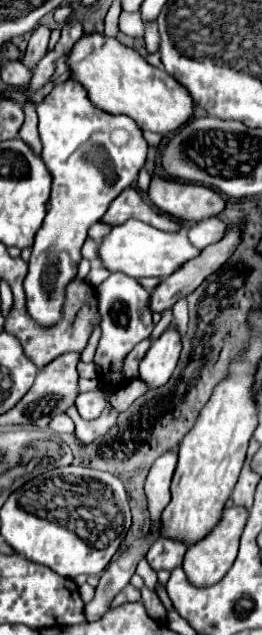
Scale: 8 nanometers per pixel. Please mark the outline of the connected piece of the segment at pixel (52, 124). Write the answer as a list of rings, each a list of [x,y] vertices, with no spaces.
[[[74,81],[54,87],[36,107],[36,113],[42,143],[40,155],[54,181],[50,211],[32,247],[24,293],[30,317],[38,325],[56,325],[60,321],[60,305],[64,305],[64,289],[78,273],[78,263],[82,261],[80,249],[90,225],[100,221],[110,203],[136,183],[146,161],[148,143],[130,117],[110,115],[94,107],[86,99],[86,91]]]

